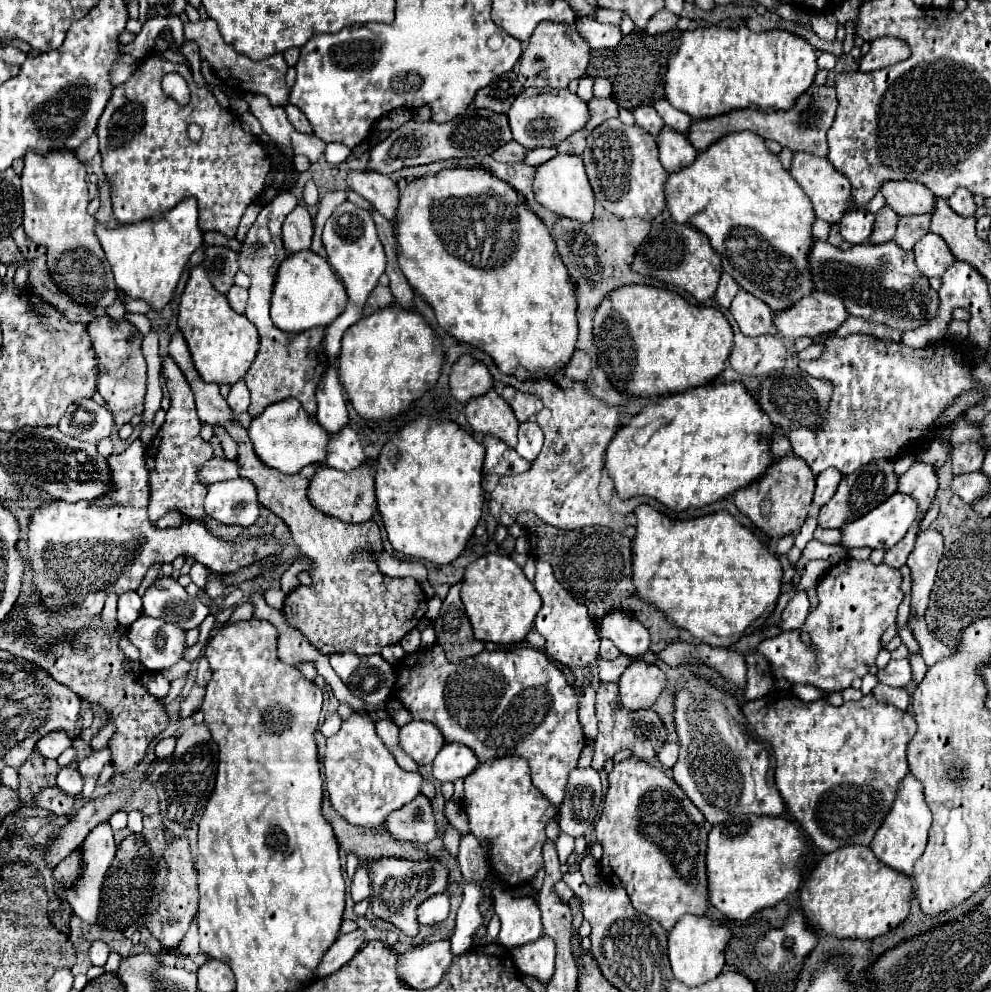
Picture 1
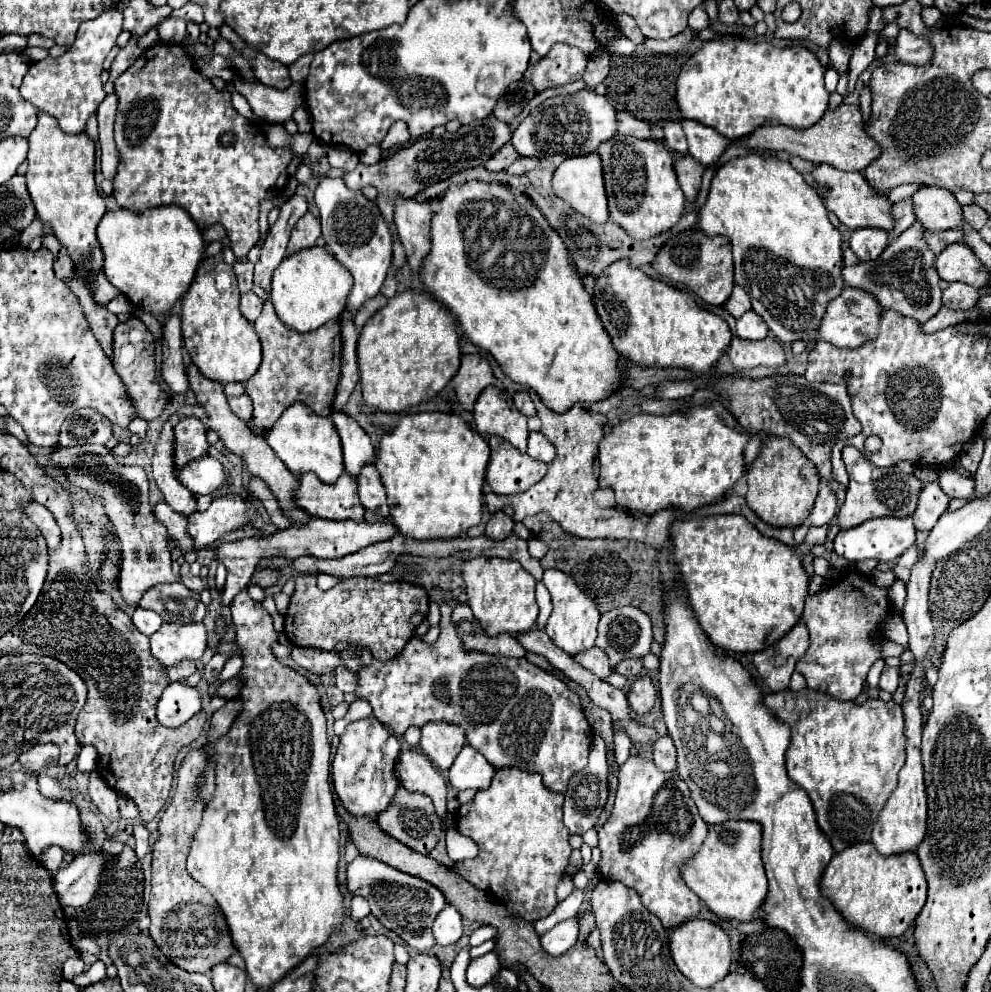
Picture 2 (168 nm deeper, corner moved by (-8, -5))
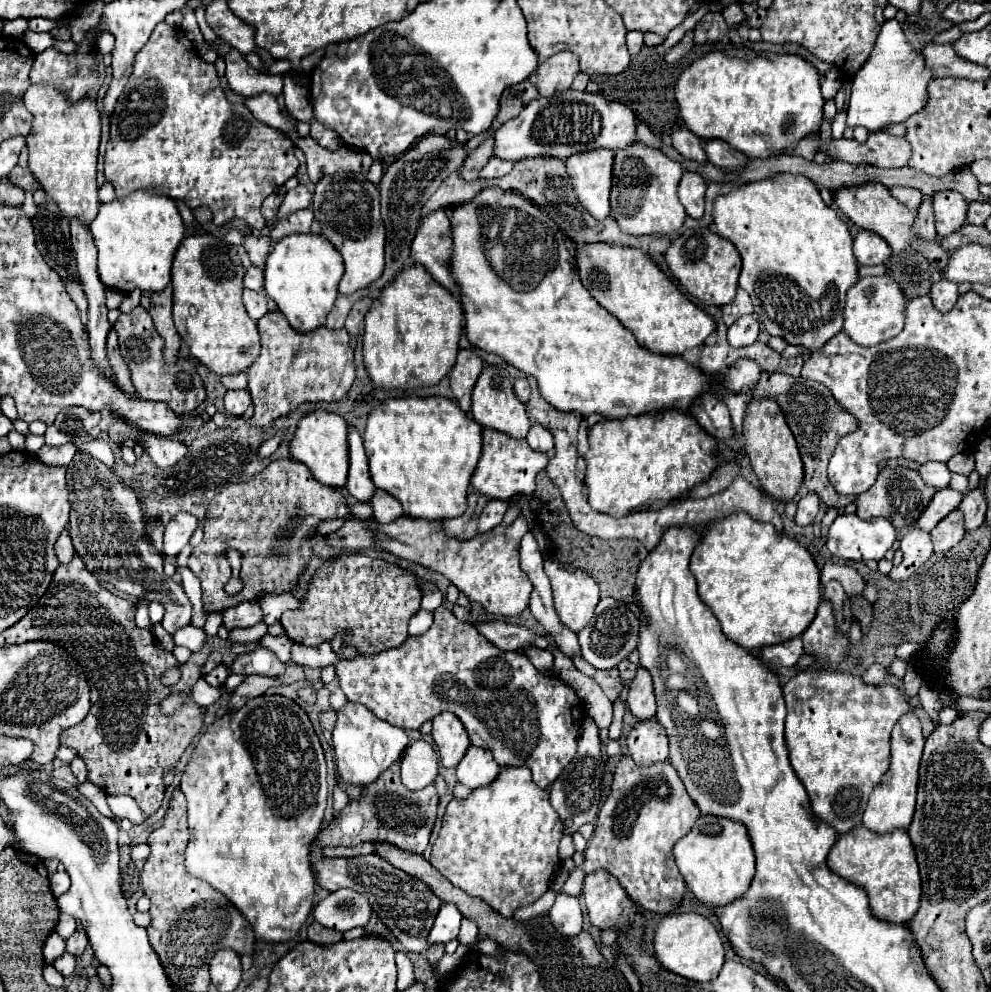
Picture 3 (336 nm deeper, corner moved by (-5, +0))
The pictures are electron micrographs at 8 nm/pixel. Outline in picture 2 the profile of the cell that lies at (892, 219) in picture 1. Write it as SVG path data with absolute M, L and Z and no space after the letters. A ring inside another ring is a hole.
M911 197L903 199L903 201L897 201L893 205L893 217L895 217L895 229L891 231L891 235L901 235L905 229L909 229L917 221Z

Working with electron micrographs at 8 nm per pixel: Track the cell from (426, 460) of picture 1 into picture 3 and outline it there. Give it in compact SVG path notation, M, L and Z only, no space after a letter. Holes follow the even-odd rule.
M444 396L388 398L370 412L364 448L376 488L394 496L406 516L444 522L468 508L468 486L482 454L482 426Z

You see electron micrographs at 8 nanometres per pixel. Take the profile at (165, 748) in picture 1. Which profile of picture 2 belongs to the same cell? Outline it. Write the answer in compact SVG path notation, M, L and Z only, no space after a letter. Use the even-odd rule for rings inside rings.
M189 751L179 767L177 791L171 805L159 821L159 839L153 845L151 863L151 897L149 897L149 933L165 957L189 973L207 973L213 965L227 961L233 953L233 939L225 923L223 911L209 891L199 885L185 869L189 843L197 831L203 813L203 797L199 777L207 769L203 751Z

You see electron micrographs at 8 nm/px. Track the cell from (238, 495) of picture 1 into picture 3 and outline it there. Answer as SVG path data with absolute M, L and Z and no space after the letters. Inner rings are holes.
M178 512L164 528L164 554L176 556L192 538L200 520L190 512Z

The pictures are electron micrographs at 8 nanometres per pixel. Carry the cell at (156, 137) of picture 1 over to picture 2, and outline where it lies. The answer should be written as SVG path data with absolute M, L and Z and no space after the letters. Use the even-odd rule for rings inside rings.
M155 43L145 49L143 55L115 79L115 93L119 97L115 143L121 163L113 179L113 197L119 207L145 211L161 205L179 205L193 217L201 231L213 223L221 223L235 255L245 257L259 241L259 203L279 195L287 185L287 165L293 159L293 151L273 149L263 131L235 111L231 93L227 89L217 91L211 81L199 73L195 59L177 43Z

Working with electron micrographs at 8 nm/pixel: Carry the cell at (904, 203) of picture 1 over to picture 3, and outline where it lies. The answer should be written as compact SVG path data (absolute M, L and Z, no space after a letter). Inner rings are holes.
M938 190L932 194L932 210L936 218L938 236L956 232L966 222L966 200L962 194L952 190Z

